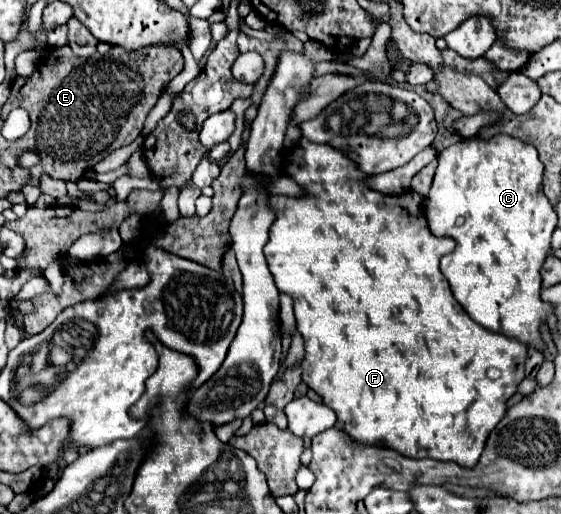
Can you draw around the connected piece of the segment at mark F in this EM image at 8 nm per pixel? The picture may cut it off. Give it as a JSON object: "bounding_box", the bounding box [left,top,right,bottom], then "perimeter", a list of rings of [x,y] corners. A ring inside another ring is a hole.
{"bounding_box":[266,139,528,469],"perimeter":[[[300,139],[292,149],[292,157],[296,159],[294,161],[296,169],[286,169],[286,173],[296,183],[300,183],[304,191],[308,191],[308,195],[300,199],[276,195],[272,199],[272,205],[276,209],[276,221],[270,227],[270,241],[266,243],[266,261],[274,275],[276,287],[294,299],[296,325],[304,337],[304,351],[306,351],[302,361],[304,367],[302,381],[322,397],[324,405],[336,411],[338,423],[342,423],[340,431],[344,431],[354,443],[388,447],[410,459],[430,457],[436,461],[454,461],[460,467],[468,467],[468,469],[474,467],[484,451],[488,435],[506,415],[508,399],[518,391],[520,381],[526,377],[524,361],[526,361],[528,347],[522,345],[518,339],[480,327],[474,319],[470,319],[464,307],[456,301],[448,279],[440,271],[440,257],[444,257],[454,249],[454,241],[448,237],[434,237],[428,231],[422,195],[416,195],[414,191],[408,191],[404,195],[382,195],[378,191],[368,189],[366,183],[362,181],[366,175],[360,175],[360,171],[356,171],[356,167],[352,167],[352,163],[344,159],[344,155],[332,151],[332,147],[328,145],[316,145],[316,143],[308,143],[306,139]],[[490,369],[498,369],[498,377],[488,377]]]}

